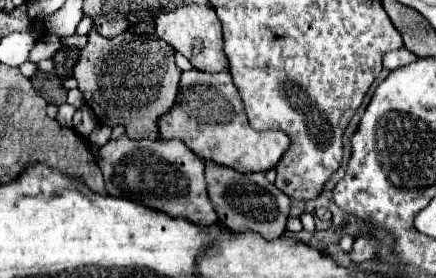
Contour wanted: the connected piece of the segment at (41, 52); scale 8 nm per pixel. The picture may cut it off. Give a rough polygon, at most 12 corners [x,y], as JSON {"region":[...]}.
{"region":[[47,33],[31,51],[29,61],[51,59],[59,51],[59,37]]}

